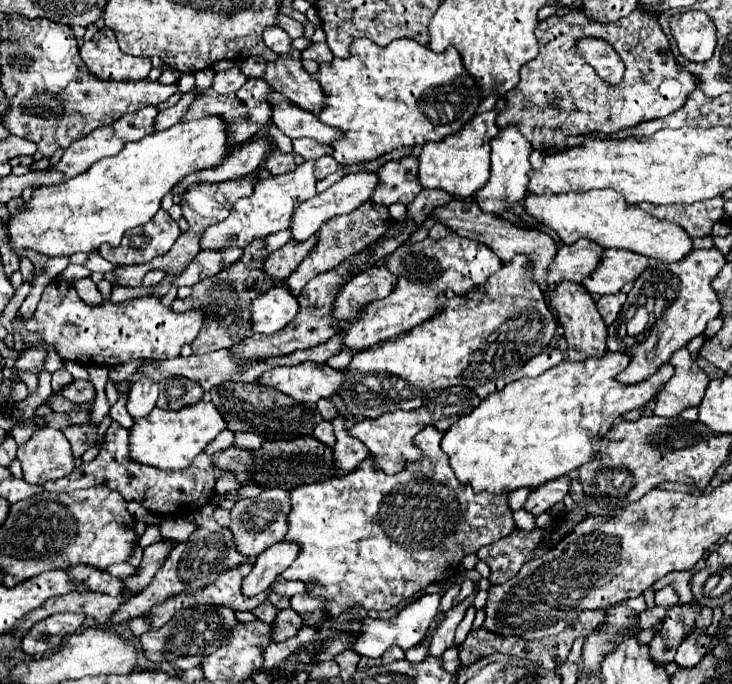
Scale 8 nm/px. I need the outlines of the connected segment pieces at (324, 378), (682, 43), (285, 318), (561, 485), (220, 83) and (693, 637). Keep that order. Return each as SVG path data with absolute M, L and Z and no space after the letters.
M304 362L292 368L274 368L258 380L258 384L272 386L300 402L318 402L320 398L332 398L338 394L344 382L344 370L312 362Z
M694 10L670 16L670 30L686 60L704 62L712 56L716 46L716 28L704 12Z
M272 286L252 304L254 332L274 334L286 328L300 312L298 298L286 286Z
M562 476L562 478L556 478L556 480L552 480L552 482L548 482L548 484L542 484L540 488L536 488L536 490L528 496L524 508L526 508L528 512L532 512L534 516L550 510L556 502L560 502L560 500L566 498L566 494L570 492L570 484L572 484L572 482L570 482L568 476Z
M230 68L230 70L218 72L218 74L214 76L212 88L214 88L218 94L230 94L230 92L240 90L246 80L248 80L248 78L244 76L244 72L240 72L240 68Z
M696 628L692 634L688 634L682 644L678 646L678 652L676 652L676 662L678 666L694 666L702 660L702 656L708 652L710 648L710 640L712 636L706 634L704 628Z

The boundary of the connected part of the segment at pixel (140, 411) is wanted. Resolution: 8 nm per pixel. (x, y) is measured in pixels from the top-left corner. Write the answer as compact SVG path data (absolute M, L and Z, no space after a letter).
M140 376L140 380L132 384L126 410L134 418L146 416L156 406L156 398L158 398L158 382L154 382L148 376Z

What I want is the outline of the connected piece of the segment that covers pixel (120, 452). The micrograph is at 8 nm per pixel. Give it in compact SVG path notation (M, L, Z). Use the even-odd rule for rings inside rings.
M112 422L110 428L106 430L106 442L102 444L100 454L92 462L86 462L80 468L74 468L68 476L64 476L60 480L44 484L44 488L48 492L72 492L72 490L104 484L104 486L120 492L126 500L134 500L134 502L142 504L146 510L150 510L156 516L176 518L176 516L186 516L188 512L195 512L204 504L208 504L214 498L216 480L224 472L232 472L236 476L236 480L240 482L240 486L252 484L252 476L256 474L256 462L258 462L258 458L256 458L254 450L230 446L230 448L214 452L214 454L202 452L184 470L152 468L152 466L140 464L130 458L130 430Z

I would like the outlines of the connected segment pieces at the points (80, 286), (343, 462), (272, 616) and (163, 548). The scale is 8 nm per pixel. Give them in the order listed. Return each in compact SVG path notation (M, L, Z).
M90 278L76 280L74 286L76 286L76 290L78 290L78 296L80 296L86 304L90 304L90 306L98 306L98 304L102 304L104 298L102 298L98 286L96 286Z
M336 416L332 420L334 426L334 434L336 434L336 464L340 464L340 474L344 472L352 472L362 460L366 460L370 456L370 450L356 440L354 436L348 434L348 420L346 416Z
M268 602L268 604L260 604L260 608L254 608L252 610L254 614L256 614L256 618L258 620L264 620L264 622L274 622L276 620L276 614L278 614L278 608L272 604L272 602Z
M160 540L156 544L146 546L138 572L130 578L124 578L126 592L140 592L142 588L146 588L150 584L150 580L154 578L154 574L158 572L158 568L162 568L162 564L166 562L172 546L174 546L172 540Z

